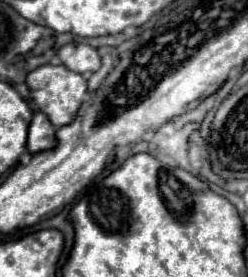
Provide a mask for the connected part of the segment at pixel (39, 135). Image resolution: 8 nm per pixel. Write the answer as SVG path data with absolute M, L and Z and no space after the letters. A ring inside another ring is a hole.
M36 112L32 122L28 124L28 138L26 138L26 150L36 154L42 150L50 150L56 144L56 128L50 124L46 114Z

